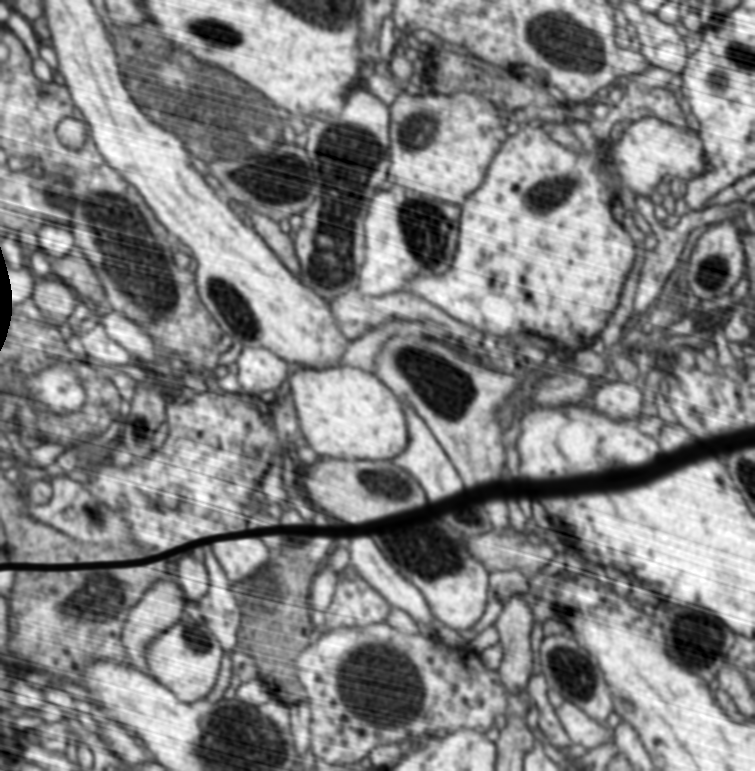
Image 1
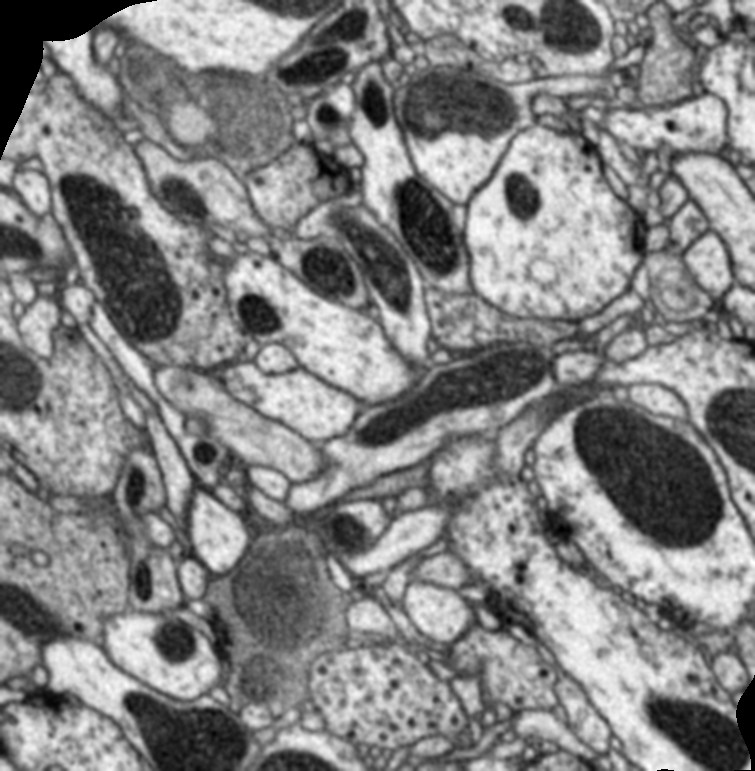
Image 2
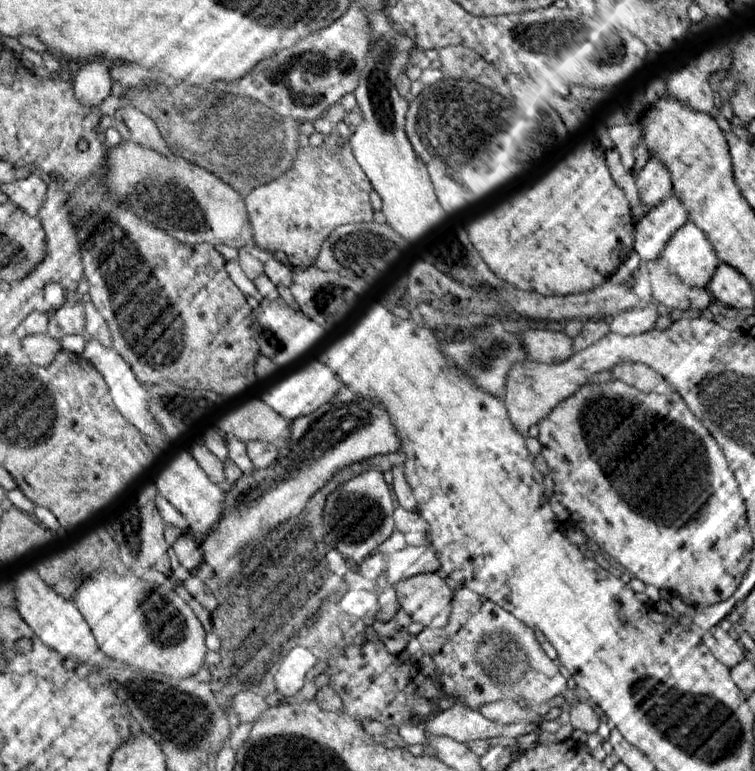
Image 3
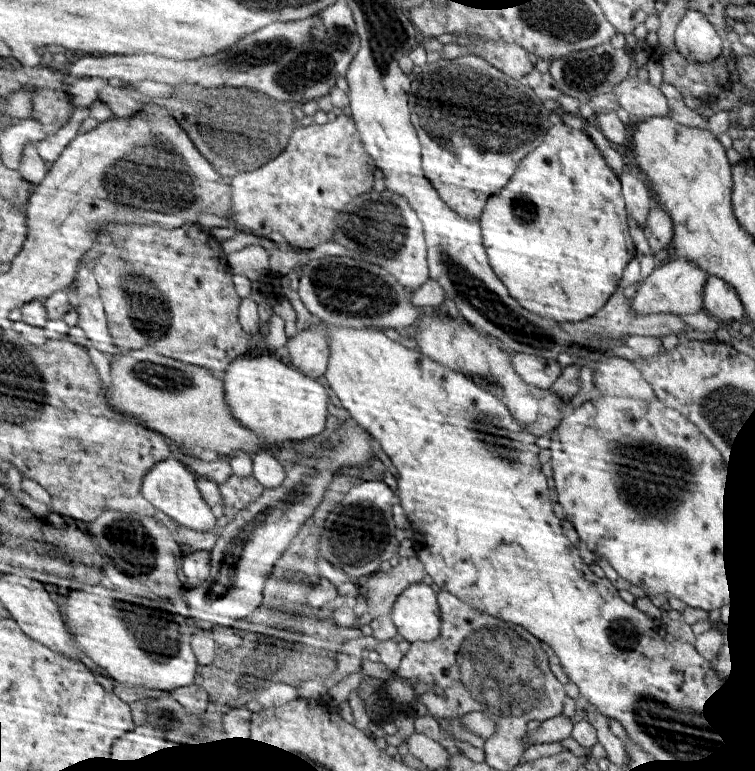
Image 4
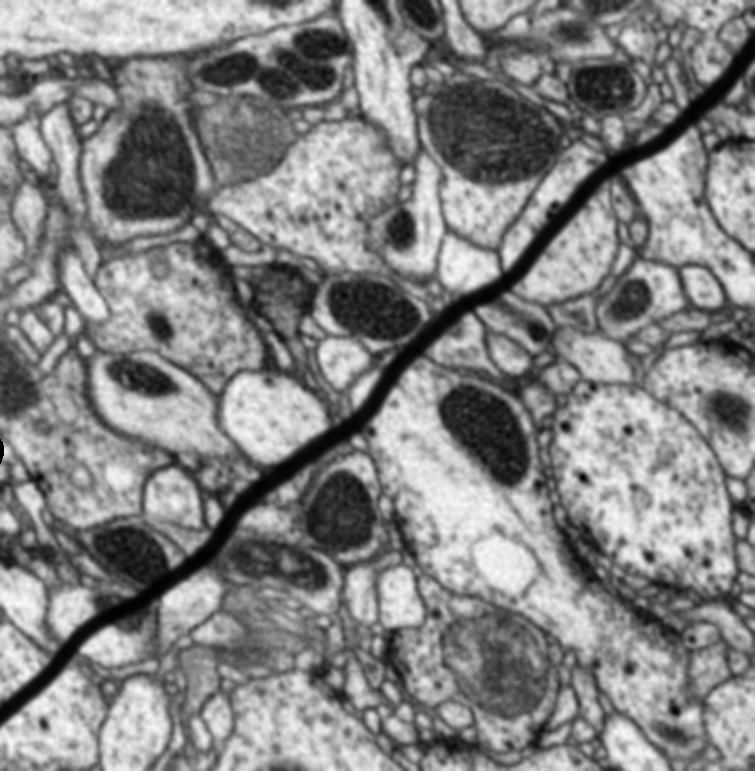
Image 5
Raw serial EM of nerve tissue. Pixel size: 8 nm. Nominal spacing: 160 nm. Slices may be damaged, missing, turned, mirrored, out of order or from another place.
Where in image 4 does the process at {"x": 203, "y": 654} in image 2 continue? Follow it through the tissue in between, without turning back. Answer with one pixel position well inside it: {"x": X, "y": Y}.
{"x": 138, "y": 639}

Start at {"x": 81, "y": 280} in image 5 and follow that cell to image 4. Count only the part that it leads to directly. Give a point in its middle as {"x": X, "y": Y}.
{"x": 93, "y": 320}

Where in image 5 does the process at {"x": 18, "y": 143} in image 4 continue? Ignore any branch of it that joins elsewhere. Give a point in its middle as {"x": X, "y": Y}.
{"x": 57, "y": 129}

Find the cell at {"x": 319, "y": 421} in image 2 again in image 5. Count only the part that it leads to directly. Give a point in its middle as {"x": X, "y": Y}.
{"x": 275, "y": 421}

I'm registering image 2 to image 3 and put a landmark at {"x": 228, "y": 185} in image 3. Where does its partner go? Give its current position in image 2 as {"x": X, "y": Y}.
{"x": 224, "y": 168}

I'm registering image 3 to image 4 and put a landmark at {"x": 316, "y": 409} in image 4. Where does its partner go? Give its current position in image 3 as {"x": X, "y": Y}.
{"x": 306, "y": 382}

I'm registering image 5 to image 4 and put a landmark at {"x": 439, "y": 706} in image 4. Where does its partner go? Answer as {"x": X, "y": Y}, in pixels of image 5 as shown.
{"x": 431, "y": 697}

